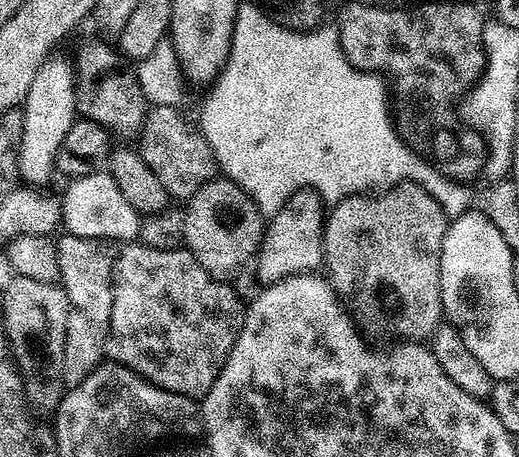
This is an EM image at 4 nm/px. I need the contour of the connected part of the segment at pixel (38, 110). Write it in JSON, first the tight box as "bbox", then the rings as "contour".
{"bbox":[17,55,77,186],"contour":[[[50,55],[43,66],[39,66],[39,74],[35,74],[31,90],[27,90],[23,101],[23,134],[17,155],[17,174],[29,186],[45,186],[55,176],[61,143],[77,116],[73,65],[57,55]]]}

